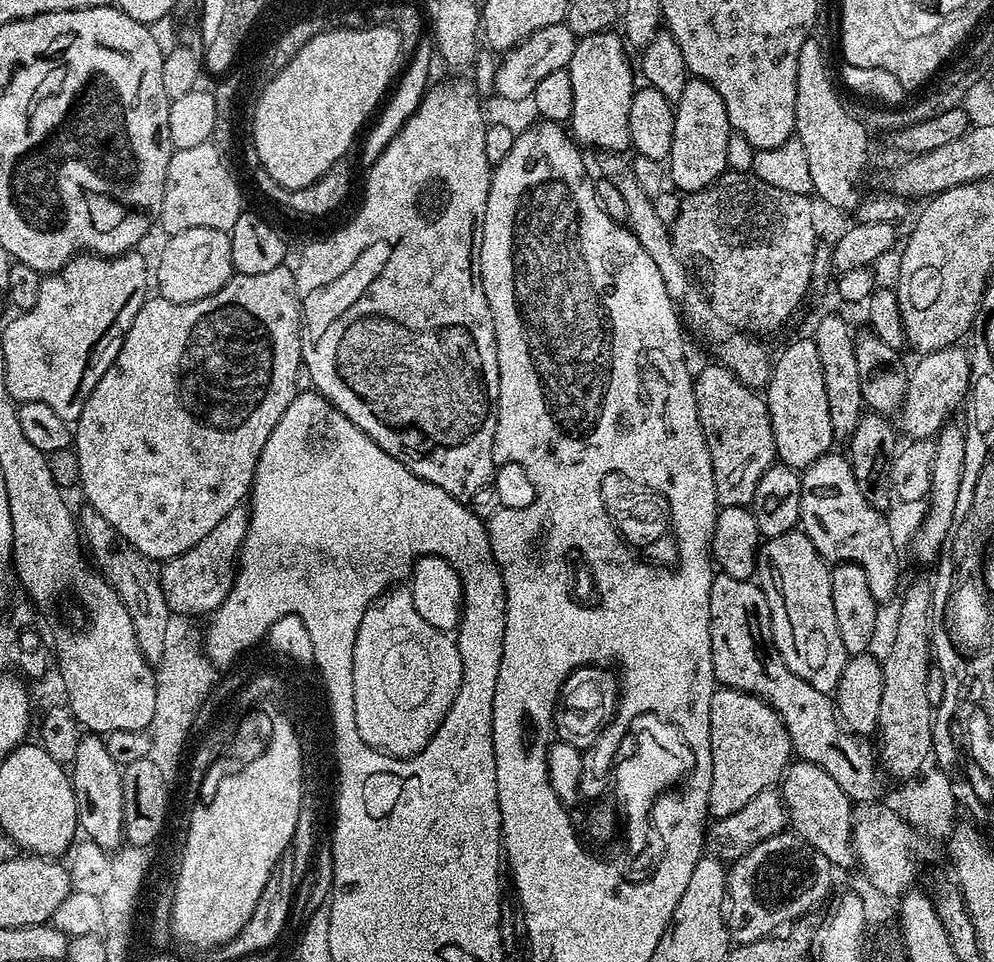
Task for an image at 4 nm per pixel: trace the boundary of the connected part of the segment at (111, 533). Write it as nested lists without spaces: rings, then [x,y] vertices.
[[[84,506],[84,509],[78,512],[78,528],[87,551],[88,548],[92,551],[92,560],[97,564],[95,567],[99,575],[103,576],[126,606],[130,622],[134,622],[138,646],[144,651],[145,658],[149,664],[158,665],[163,656],[166,624],[174,614],[160,593],[160,581],[153,565],[148,557],[130,546],[130,542],[126,542],[126,538],[122,538],[122,534],[118,534],[118,530],[114,530],[114,526],[110,526],[110,522],[106,522],[106,518],[102,518],[102,514],[98,514],[98,510],[91,506]]]

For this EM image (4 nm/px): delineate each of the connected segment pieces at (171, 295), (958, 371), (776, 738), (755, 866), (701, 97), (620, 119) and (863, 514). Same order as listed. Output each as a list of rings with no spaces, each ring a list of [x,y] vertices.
[[[195,228],[171,233],[167,239],[160,252],[160,261],[154,264],[154,284],[160,287],[159,295],[171,304],[198,302],[214,294],[233,276],[229,233]]]
[[[960,346],[943,348],[937,352],[925,352],[920,361],[911,365],[904,406],[898,419],[904,423],[904,432],[909,441],[931,440],[940,429],[949,423],[952,411],[965,403],[972,383],[972,362],[969,353]]]
[[[717,687],[710,698],[710,754],[712,755],[712,777],[708,795],[709,817],[721,820],[734,810],[742,810],[754,794],[773,787],[783,777],[785,768],[793,759],[792,739],[782,718],[762,698],[749,692],[733,688]]]
[[[791,830],[780,832],[742,858],[731,861],[727,869],[726,923],[729,937],[737,945],[758,942],[773,935],[787,920],[812,912],[832,892],[834,866],[814,846]]]
[[[689,78],[686,90],[682,90],[682,98],[675,100],[674,107],[674,142],[666,161],[670,184],[673,189],[684,194],[697,192],[729,171],[726,142],[730,142],[734,135],[732,124],[728,121],[728,111],[726,102],[722,102],[722,94],[718,94],[718,90],[714,90],[714,86],[710,86],[710,82],[705,80]]]
[[[616,30],[581,36],[576,41],[574,58],[570,58],[567,66],[570,82],[574,85],[570,135],[585,149],[600,148],[604,152],[624,154],[632,148],[630,102],[637,90],[638,80],[634,75],[633,61],[632,64],[628,61],[628,55],[630,52],[626,41]]]
[[[833,450],[827,452],[818,462],[803,469],[800,477],[801,482],[801,514],[799,527],[814,542],[814,550],[824,560],[837,564],[857,564],[866,570],[866,580],[870,582],[870,594],[874,594],[877,605],[884,606],[884,603],[891,598],[901,587],[900,584],[900,552],[896,549],[896,536],[892,528],[880,517],[880,512],[867,500],[865,489],[858,486],[854,478],[852,463],[848,461],[847,455]]]

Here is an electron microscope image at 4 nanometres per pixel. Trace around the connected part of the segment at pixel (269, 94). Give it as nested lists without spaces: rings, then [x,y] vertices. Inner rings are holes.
[[[372,24],[359,28],[332,26],[310,38],[297,52],[289,55],[288,64],[272,76],[267,81],[268,85],[261,90],[260,97],[256,100],[256,109],[252,112],[255,159],[264,167],[266,174],[274,178],[274,182],[283,188],[310,186],[322,178],[322,174],[326,174],[334,162],[349,155],[347,152],[352,139],[361,135],[362,129],[381,107],[386,93],[393,87],[401,71],[400,45],[402,39],[390,25]]]

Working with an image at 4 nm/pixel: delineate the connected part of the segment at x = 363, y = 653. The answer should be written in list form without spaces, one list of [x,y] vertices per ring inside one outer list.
[[[407,587],[389,589],[367,608],[355,635],[351,684],[355,726],[359,737],[371,748],[389,756],[407,758],[415,756],[428,745],[460,692],[464,679],[459,643],[450,637],[445,631],[425,625]]]

